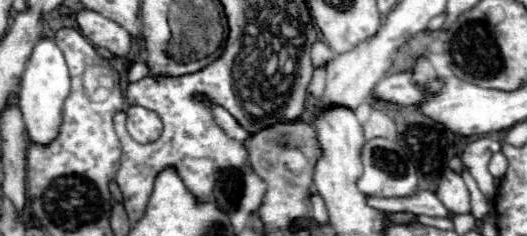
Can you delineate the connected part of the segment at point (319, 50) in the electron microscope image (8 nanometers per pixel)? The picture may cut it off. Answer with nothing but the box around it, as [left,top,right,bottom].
[311,40,335,66]

